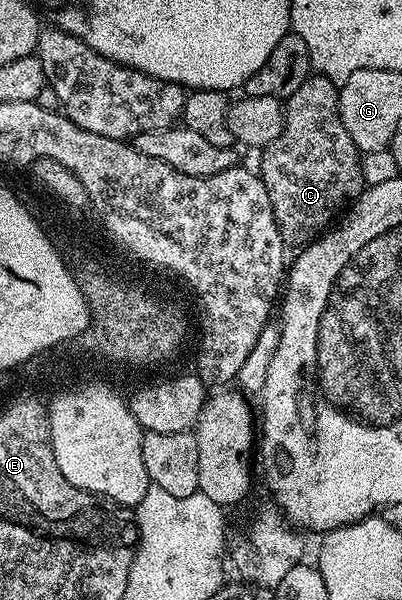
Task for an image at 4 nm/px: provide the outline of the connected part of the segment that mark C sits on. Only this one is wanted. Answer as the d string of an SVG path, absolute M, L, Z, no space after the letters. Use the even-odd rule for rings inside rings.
M310 75L309 79L303 82L303 86L299 86L299 90L295 90L295 94L291 94L288 100L284 101L285 129L281 131L279 138L275 138L275 142L268 144L260 153L259 175L267 186L271 210L286 245L312 244L338 219L336 216L341 211L342 215L354 200L361 197L367 187L361 169L362 153L355 146L351 134L347 134L347 126L343 126L341 108L337 105L338 95L339 88L334 81L325 76Z

